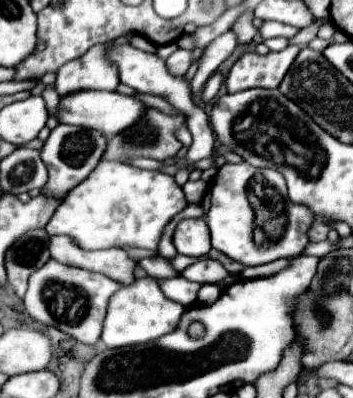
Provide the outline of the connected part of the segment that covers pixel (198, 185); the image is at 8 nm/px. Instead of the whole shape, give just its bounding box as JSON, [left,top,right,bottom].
[182,179,208,203]

